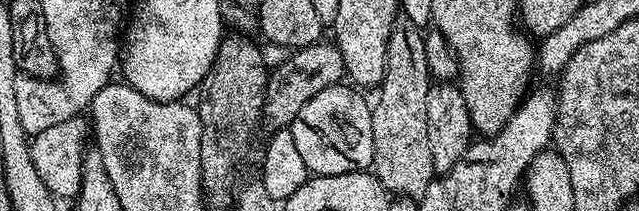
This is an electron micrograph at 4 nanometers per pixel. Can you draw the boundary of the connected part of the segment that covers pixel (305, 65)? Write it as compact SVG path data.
M320 41L294 50L282 65L268 74L263 97L262 126L269 131L290 128L306 101L325 88L338 86L345 76L344 61L334 42Z

